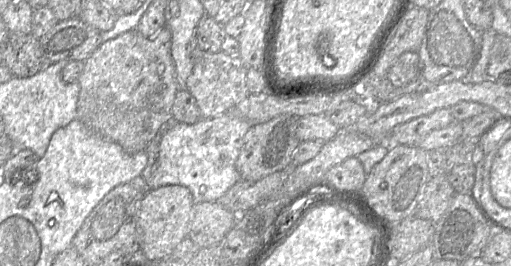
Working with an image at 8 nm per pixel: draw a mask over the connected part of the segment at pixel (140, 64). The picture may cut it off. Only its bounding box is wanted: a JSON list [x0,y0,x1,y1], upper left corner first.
[76,26,179,154]

